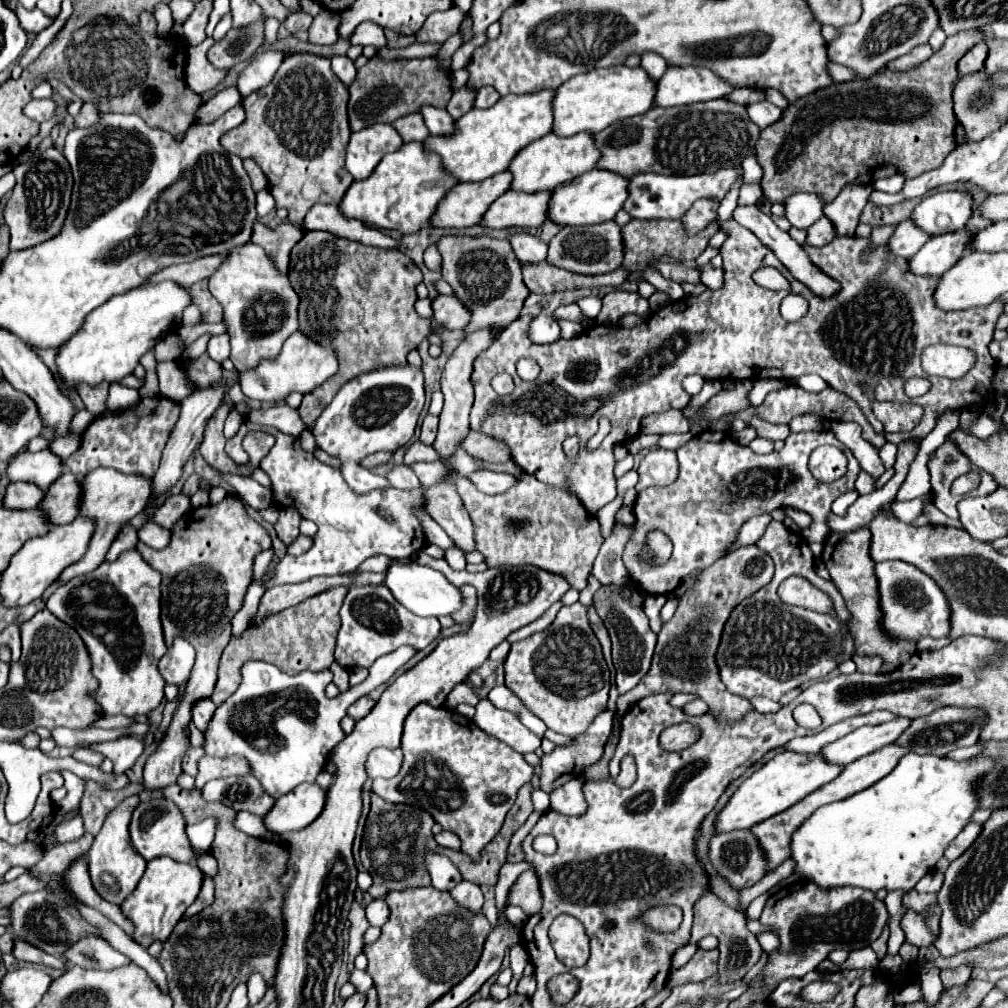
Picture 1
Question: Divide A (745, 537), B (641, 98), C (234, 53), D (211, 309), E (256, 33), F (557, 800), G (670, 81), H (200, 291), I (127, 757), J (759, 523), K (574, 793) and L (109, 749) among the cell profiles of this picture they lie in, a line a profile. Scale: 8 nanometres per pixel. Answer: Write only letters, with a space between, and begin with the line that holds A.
A J
B
C E
D H
F K
G
I L

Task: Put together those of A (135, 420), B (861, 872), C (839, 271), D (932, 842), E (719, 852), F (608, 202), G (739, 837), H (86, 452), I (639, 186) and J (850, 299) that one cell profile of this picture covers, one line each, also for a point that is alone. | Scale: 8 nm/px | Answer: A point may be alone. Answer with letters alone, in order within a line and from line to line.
A H
B D
C J
E G
F
I

